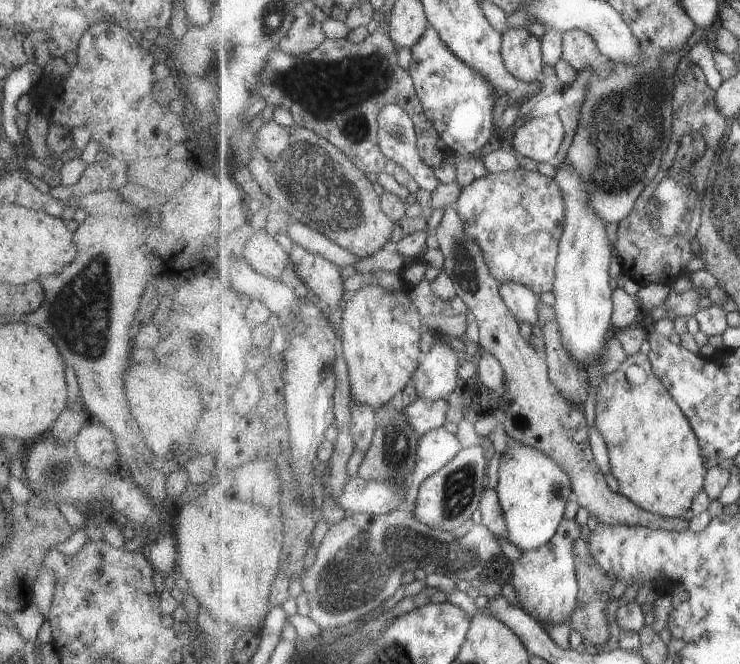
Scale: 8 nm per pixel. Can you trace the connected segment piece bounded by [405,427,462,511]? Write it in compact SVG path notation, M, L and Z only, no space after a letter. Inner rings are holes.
M443 427L428 430L420 437L415 470L411 473L405 505L414 510L420 484L445 466L462 449L459 438Z

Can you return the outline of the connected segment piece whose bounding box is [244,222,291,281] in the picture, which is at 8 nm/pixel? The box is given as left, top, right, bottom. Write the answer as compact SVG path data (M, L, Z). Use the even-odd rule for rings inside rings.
M261 222L260 227L246 244L244 258L263 276L279 281L289 267L290 253L285 252L273 238L273 232L264 228Z

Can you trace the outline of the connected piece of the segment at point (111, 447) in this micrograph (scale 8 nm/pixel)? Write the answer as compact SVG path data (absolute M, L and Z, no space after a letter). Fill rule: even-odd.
M92 419L83 424L72 439L72 442L79 462L83 462L89 468L103 469L109 468L113 462L119 463L115 438L113 438L113 434L101 422Z

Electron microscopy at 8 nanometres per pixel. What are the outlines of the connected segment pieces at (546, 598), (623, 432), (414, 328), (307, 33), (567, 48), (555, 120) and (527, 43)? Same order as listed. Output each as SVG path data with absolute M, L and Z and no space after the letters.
M564 520L557 534L541 548L523 552L517 562L512 563L511 584L517 591L519 602L531 616L540 618L543 628L547 630L554 624L570 622L569 616L577 608L579 583L577 578L577 559L573 550L575 542L581 536L581 524L574 520Z
M637 352L621 364L613 374L605 376L596 392L596 428L602 435L611 458L611 473L619 484L619 492L632 500L639 508L676 518L683 523L683 516L692 510L695 497L705 488L708 462L703 460L700 438L692 422L677 404L655 370L649 355Z
M365 285L350 295L343 309L340 350L346 362L351 393L357 402L371 404L377 410L414 378L413 373L416 373L422 359L422 317L404 292L391 292L377 285Z
M300 12L298 20L293 23L287 36L279 42L278 48L285 54L293 56L309 54L319 48L325 39L326 34L322 22L316 22L311 16Z
M581 29L567 30L564 33L561 60L565 60L578 71L591 66L601 54L592 34Z
M555 111L545 116L531 117L521 124L515 132L511 146L520 156L550 163L561 150L563 140L564 119Z
M511 27L503 34L502 53L507 70L523 82L541 78L544 66L541 38L533 36L527 28Z

